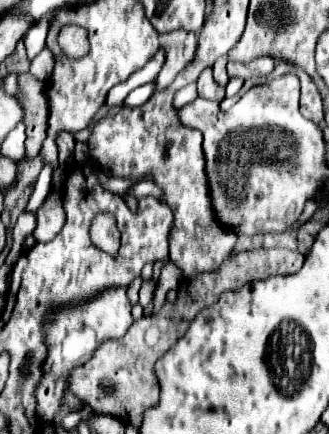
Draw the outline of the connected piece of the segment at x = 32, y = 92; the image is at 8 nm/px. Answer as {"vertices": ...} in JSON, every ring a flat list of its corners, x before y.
{"vertices":[[30,72,18,74,16,94,26,124,26,158,38,156,48,128,48,104,44,96,44,84,38,82]]}

